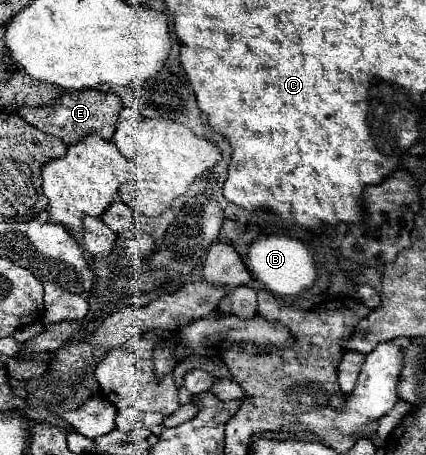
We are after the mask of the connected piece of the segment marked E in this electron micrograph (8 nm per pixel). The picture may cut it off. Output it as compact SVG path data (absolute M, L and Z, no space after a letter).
M90 88L90 90L80 90L80 92L64 92L62 96L58 96L54 100L52 106L22 106L16 112L26 122L36 126L38 130L42 130L46 134L52 134L66 144L66 142L84 140L92 132L98 132L106 140L110 140L114 130L116 130L116 120L118 120L120 110L122 110L122 102L114 92L104 92L104 90L96 90L96 88L92 90Z

